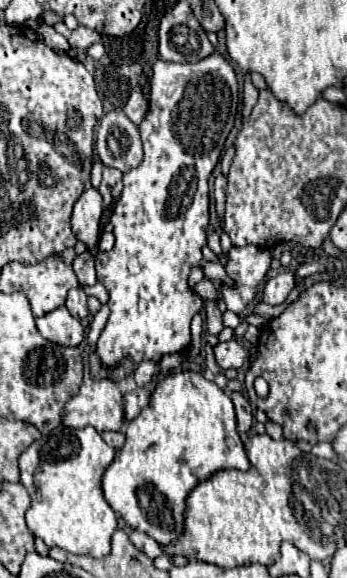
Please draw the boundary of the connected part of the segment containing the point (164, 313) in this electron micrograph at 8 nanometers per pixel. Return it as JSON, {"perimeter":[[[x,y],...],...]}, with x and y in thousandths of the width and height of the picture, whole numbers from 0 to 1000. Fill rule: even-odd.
{"perimeter":[[[608,93],[562,111],[504,111],[452,104],[441,111],[435,131],[435,166],[429,190],[418,194],[406,215],[406,246],[418,260],[412,280],[354,301],[354,332],[337,346],[320,388],[331,405],[331,426],[314,436],[285,436],[274,443],[280,488],[314,502],[320,547],[280,588],[280,612],[303,633],[337,633],[360,616],[389,630],[412,623],[458,626],[476,612],[510,612],[550,595],[550,554],[579,540],[579,516],[550,509],[539,481],[556,460],[591,464],[597,450],[579,433],[597,426],[602,394],[602,325],[597,311],[637,270],[654,232],[671,221],[683,197],[683,135],[666,111],[631,97]]]}

